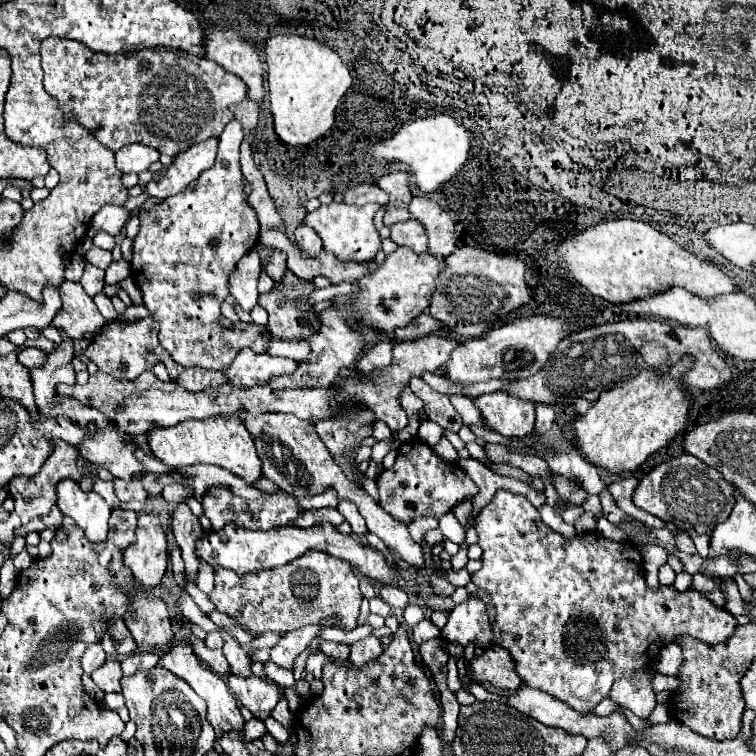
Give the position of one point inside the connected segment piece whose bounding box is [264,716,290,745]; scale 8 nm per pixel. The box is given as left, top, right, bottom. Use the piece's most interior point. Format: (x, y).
(281, 734)

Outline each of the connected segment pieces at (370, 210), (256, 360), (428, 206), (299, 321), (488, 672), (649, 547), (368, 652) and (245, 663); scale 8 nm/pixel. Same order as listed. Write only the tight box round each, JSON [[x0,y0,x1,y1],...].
[[304,201,382,261],[224,349,298,387],[410,197,456,255],[258,269,320,341],[472,645,522,691],[641,543,668,587],[350,635,384,669],[222,633,252,677]]

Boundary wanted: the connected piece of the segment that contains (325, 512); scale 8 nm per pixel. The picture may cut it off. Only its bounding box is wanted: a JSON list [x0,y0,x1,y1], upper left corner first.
[310,507,346,525]

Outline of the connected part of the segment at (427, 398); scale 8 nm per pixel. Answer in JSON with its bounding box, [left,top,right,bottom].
[410,377,462,433]

